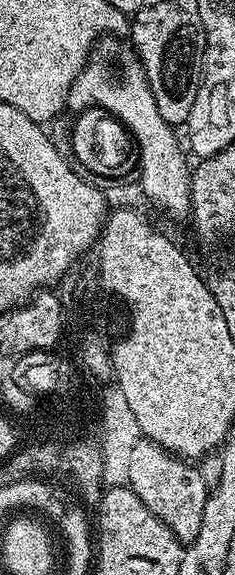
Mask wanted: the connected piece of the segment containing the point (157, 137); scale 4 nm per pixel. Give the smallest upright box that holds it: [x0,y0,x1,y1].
[66,37,192,219]

